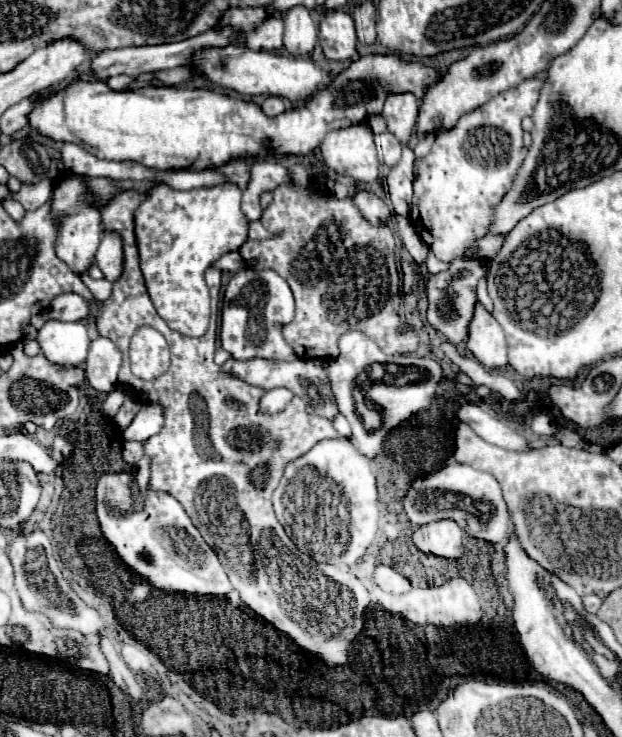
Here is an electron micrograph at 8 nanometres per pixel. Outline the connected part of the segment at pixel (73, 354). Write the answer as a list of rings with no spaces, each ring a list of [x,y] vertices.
[[[48,320],[36,334],[42,354],[60,366],[82,366],[88,356],[90,338],[82,322]]]

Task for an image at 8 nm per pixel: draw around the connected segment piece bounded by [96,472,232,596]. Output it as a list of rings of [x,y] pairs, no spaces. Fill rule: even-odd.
[[[130,472],[102,474],[96,486],[100,530],[118,558],[144,582],[164,592],[182,592],[194,596],[230,594],[232,586],[226,570],[222,568],[216,552],[204,542],[182,504],[166,492],[154,492],[150,486],[146,488],[144,496],[134,498],[132,488],[138,488],[138,484]]]

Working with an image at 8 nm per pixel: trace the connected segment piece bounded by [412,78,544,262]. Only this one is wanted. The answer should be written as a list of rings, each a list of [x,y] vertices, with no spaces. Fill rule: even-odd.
[[[528,78],[520,86],[500,92],[482,108],[462,116],[456,128],[438,134],[428,156],[416,164],[418,178],[414,180],[412,200],[416,222],[412,224],[438,260],[450,262],[458,252],[464,252],[474,240],[486,234],[494,204],[506,194],[514,172],[526,156],[520,122],[532,114],[542,86],[542,78]],[[490,128],[500,128],[510,140],[500,142],[498,132],[490,132]]]

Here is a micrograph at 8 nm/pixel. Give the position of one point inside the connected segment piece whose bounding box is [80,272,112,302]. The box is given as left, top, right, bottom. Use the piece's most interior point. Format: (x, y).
(101, 289)

